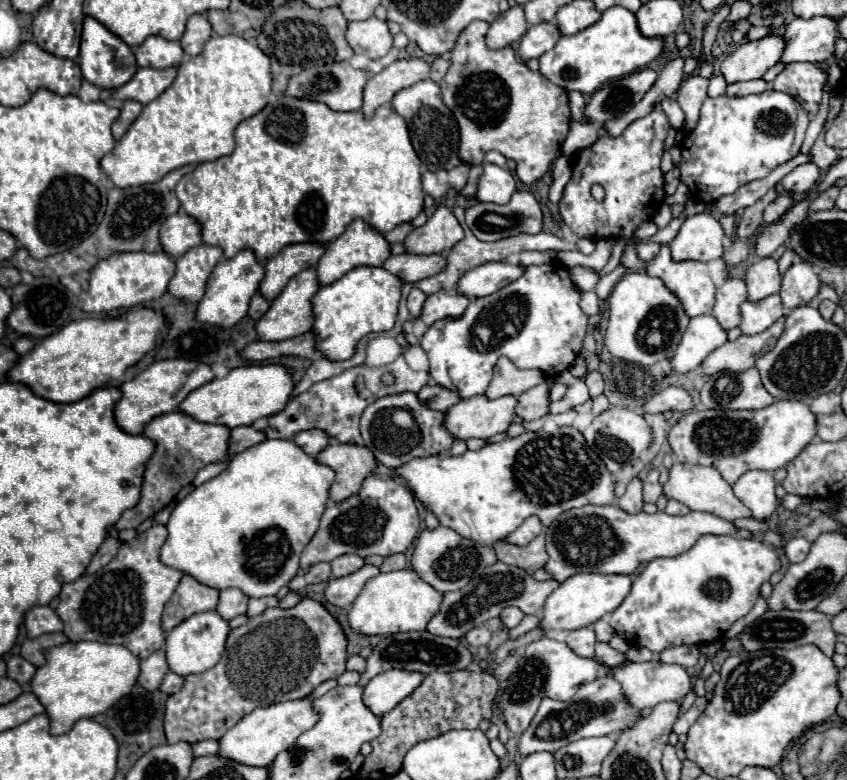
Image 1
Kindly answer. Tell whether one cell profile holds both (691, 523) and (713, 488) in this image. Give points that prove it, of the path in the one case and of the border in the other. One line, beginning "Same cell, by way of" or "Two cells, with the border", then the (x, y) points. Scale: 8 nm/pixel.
Two cells, with the border (691, 511), (709, 512), (710, 514), (714, 514), (714, 516), (718, 516), (718, 518), (723, 518), (724, 520), (733, 522)

